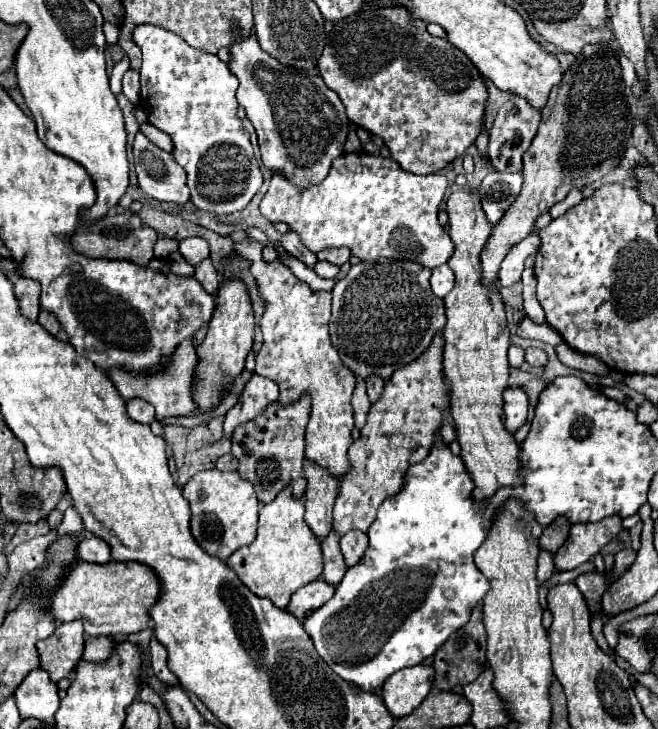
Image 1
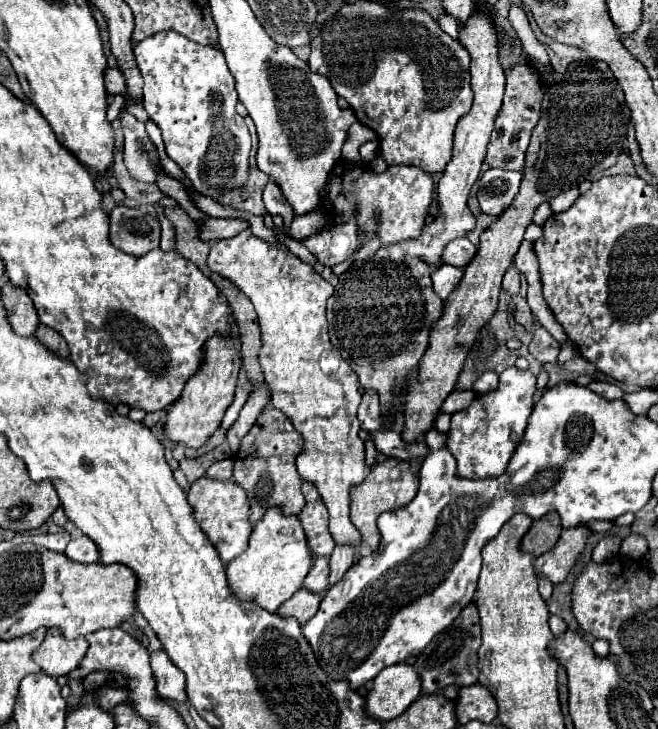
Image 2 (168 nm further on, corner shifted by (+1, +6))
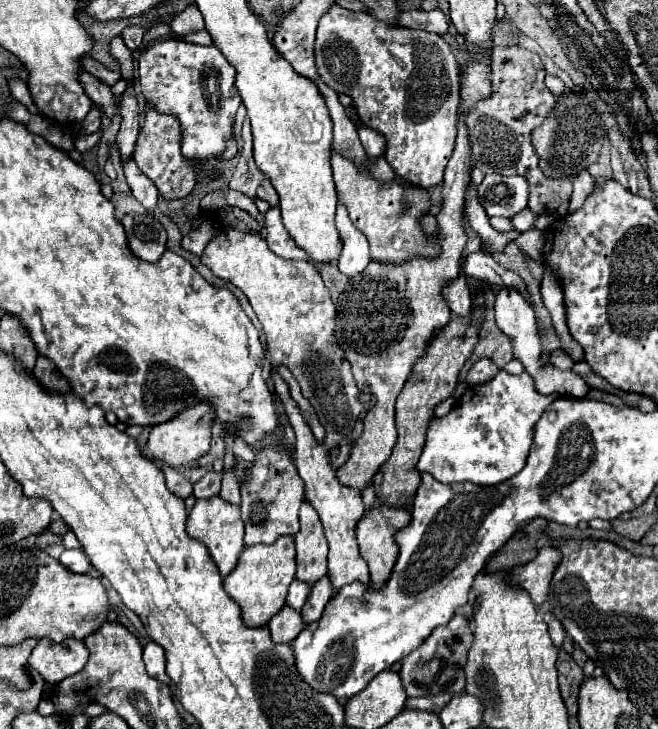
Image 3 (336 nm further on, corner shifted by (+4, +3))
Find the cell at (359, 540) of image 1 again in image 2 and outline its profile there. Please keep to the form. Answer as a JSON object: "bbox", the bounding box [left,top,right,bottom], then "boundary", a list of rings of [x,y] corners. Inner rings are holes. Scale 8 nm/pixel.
{"bbox":[329,546,355,586],"boundary":[[[337,546],[329,558],[329,564],[331,564],[331,574],[329,574],[329,586],[337,584],[343,574],[353,566],[353,554],[355,554],[355,548],[351,546]]]}

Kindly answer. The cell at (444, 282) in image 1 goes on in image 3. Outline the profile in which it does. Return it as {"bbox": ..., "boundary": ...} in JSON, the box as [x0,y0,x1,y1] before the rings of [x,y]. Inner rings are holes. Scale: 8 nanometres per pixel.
{"bbox":[444,277,472,317],"boundary":[[[458,277],[456,281],[448,283],[444,287],[444,299],[448,301],[448,307],[452,309],[452,313],[460,315],[460,317],[468,317],[470,309],[472,309],[472,297],[468,291],[468,285],[462,277]]]}

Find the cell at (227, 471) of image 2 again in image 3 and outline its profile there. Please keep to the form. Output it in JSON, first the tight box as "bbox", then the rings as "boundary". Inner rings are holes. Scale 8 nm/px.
{"bbox":[194,473,220,499],"boundary":[[[206,473],[198,483],[194,483],[194,497],[196,499],[210,499],[220,493],[220,473]]]}

